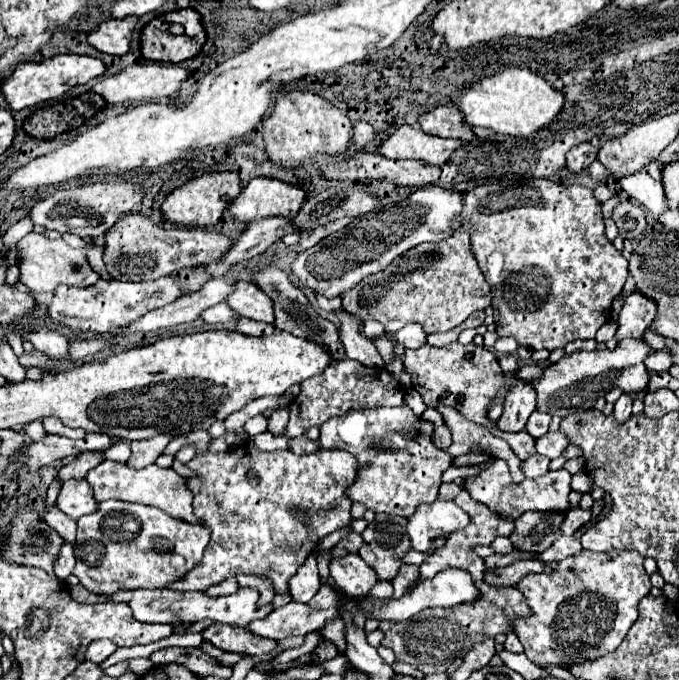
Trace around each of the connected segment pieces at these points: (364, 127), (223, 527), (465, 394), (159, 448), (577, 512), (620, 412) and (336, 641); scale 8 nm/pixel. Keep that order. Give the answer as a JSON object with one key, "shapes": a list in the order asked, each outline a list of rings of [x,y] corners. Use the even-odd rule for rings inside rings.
{"shapes":[[[[363,121],[353,125],[353,141],[355,141],[357,149],[361,149],[361,151],[377,151],[377,147],[379,147],[375,129]]],[[[239,445],[235,449],[229,449],[229,451],[223,451],[223,453],[201,453],[201,455],[195,455],[187,467],[191,471],[195,471],[193,477],[187,479],[187,487],[189,491],[195,495],[195,515],[201,517],[203,521],[213,521],[213,535],[211,535],[211,541],[205,549],[205,555],[201,559],[201,563],[189,573],[185,575],[185,579],[181,579],[181,583],[173,583],[171,589],[177,589],[177,591],[205,591],[207,587],[211,585],[217,585],[237,573],[247,573],[247,575],[263,575],[263,577],[271,577],[271,583],[273,583],[273,589],[275,593],[289,593],[289,579],[297,573],[297,569],[305,563],[305,559],[317,549],[317,545],[321,543],[323,537],[327,537],[329,533],[333,533],[335,529],[341,529],[341,527],[349,527],[351,525],[351,505],[353,501],[347,497],[347,489],[355,483],[357,479],[357,459],[349,453],[349,451],[341,451],[341,449],[323,449],[319,447],[315,453],[309,453],[309,455],[295,455],[293,451],[257,451],[257,455],[253,455],[251,451],[251,445]]],[[[457,341],[449,343],[445,347],[425,345],[425,347],[415,349],[415,351],[407,349],[405,357],[403,357],[403,363],[413,377],[413,387],[421,393],[427,407],[431,407],[431,409],[437,409],[439,405],[455,407],[469,421],[479,423],[481,427],[485,427],[495,437],[505,439],[519,459],[525,461],[531,455],[535,455],[537,439],[531,437],[527,433],[527,429],[517,431],[517,433],[501,431],[497,427],[497,421],[489,419],[489,407],[491,407],[495,395],[499,395],[505,389],[505,375],[499,367],[499,359],[493,351],[489,351],[485,347],[479,347],[475,343],[461,345]]],[[[155,435],[153,439],[131,441],[131,457],[129,457],[127,465],[133,467],[133,469],[143,469],[149,463],[153,465],[155,459],[163,453],[163,449],[167,447],[169,441],[171,441],[169,435]]],[[[571,509],[569,515],[563,521],[563,535],[573,535],[573,531],[577,531],[581,525],[585,525],[591,519],[591,509]]],[[[625,393],[617,399],[615,409],[613,409],[613,417],[617,419],[617,423],[625,423],[631,417],[631,403],[633,403],[633,399]]],[[[335,619],[335,623],[325,625],[325,627],[321,629],[321,633],[323,633],[323,637],[325,637],[327,641],[331,641],[333,645],[337,645],[339,653],[345,653],[347,641],[345,641],[345,623],[343,623],[343,619]]]]}

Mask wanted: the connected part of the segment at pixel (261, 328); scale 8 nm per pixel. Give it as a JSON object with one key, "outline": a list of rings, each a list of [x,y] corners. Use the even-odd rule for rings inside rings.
{"outline":[[[241,317],[241,319],[239,319],[239,325],[237,325],[237,331],[243,333],[243,335],[255,335],[255,337],[261,337],[261,335],[273,335],[273,333],[275,333],[275,325],[269,325],[269,323],[257,323],[257,321],[253,321],[253,319]]]}

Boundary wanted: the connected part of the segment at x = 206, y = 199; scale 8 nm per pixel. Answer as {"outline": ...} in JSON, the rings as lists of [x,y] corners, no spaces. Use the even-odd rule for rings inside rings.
{"outline":[[[223,171],[223,173],[207,173],[197,179],[191,179],[189,183],[177,187],[167,195],[167,199],[161,205],[163,221],[175,223],[181,227],[213,227],[219,223],[223,211],[229,207],[229,203],[241,193],[241,181],[237,173]]]}

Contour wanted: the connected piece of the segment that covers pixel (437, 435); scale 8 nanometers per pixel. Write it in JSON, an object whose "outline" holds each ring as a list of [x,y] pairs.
{"outline":[[[441,425],[435,429],[433,433],[433,443],[439,447],[439,449],[447,449],[451,445],[451,429],[447,425]]]}

